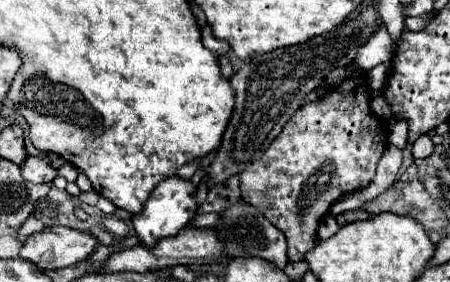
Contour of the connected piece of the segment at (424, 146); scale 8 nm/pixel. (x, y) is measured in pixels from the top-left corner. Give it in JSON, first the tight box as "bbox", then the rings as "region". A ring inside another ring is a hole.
{"bbox":[412,135,434,157],"region":[[[420,135],[416,141],[414,141],[414,147],[412,147],[412,155],[414,157],[428,157],[432,155],[432,149],[434,149],[434,143],[428,135]]]}

